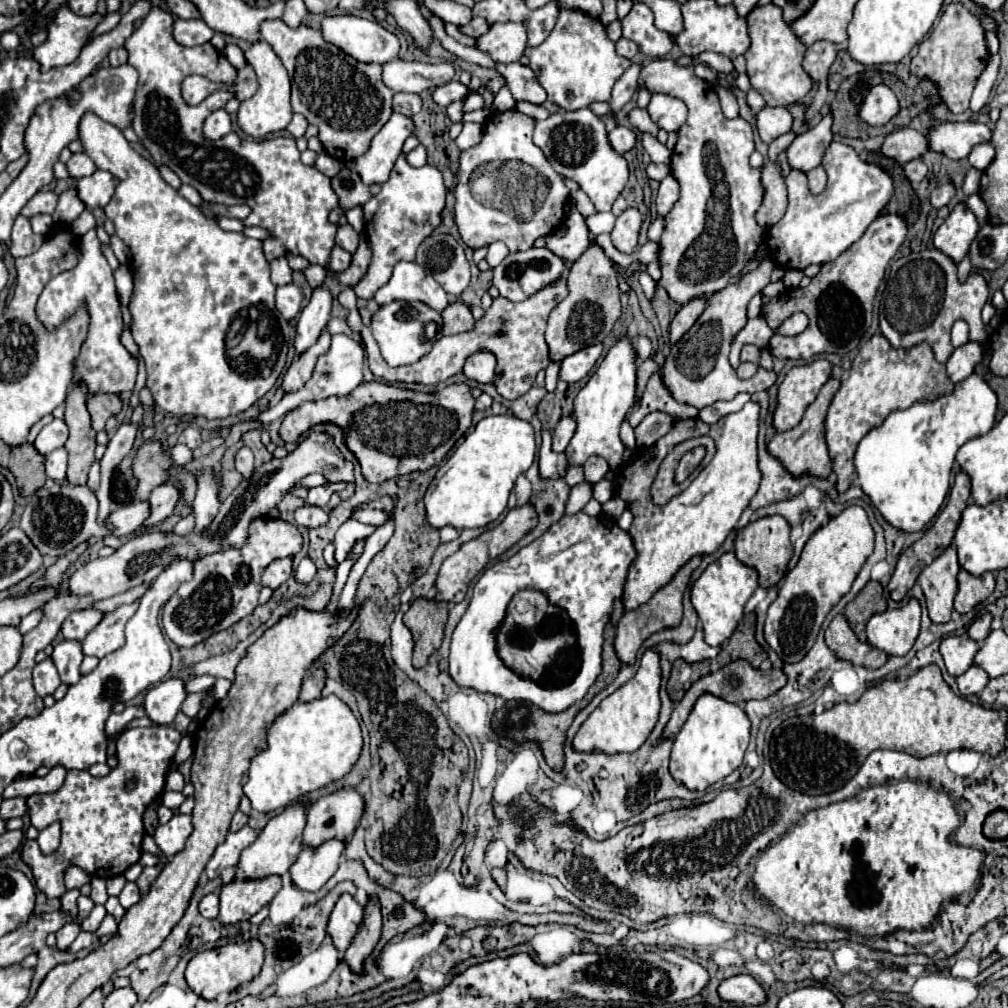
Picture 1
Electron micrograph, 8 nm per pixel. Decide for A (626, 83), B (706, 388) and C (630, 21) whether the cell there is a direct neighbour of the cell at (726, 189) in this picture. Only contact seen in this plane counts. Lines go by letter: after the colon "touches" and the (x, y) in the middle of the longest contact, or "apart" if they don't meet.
A: touches (639, 75)
B: touches (718, 290)
C: touches (655, 58)

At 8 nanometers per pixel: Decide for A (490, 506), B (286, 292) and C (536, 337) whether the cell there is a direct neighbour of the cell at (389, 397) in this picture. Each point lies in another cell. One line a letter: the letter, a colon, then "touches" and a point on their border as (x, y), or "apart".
A: touches (464, 435)
B: apart
C: touches (383, 381)

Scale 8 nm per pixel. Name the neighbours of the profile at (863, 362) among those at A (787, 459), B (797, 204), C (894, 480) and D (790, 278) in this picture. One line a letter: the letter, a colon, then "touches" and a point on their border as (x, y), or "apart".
A: touches (825, 428)
B: apart
C: touches (885, 418)
D: apart

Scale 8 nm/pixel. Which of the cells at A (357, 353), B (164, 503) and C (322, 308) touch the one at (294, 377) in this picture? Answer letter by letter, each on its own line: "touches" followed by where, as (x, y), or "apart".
A: touches (314, 368)
B: apart
C: touches (312, 344)

